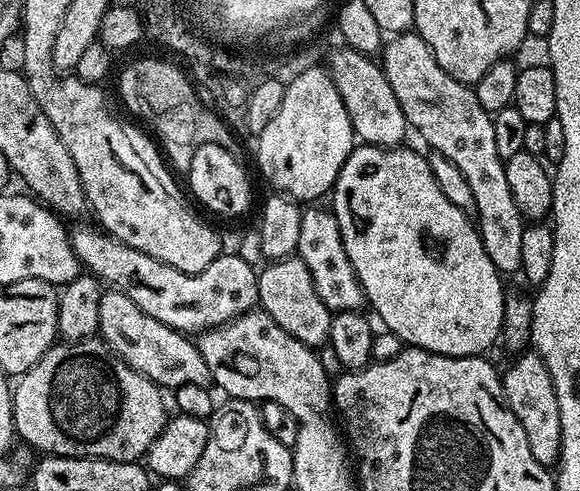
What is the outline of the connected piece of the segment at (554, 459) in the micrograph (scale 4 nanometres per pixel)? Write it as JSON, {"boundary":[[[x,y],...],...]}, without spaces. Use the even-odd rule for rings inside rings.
{"boundary":[[[535,350],[523,352],[502,375],[502,398],[508,408],[518,417],[518,425],[522,425],[522,433],[526,433],[526,441],[530,441],[530,453],[534,453],[534,461],[543,467],[555,468],[560,462],[562,449],[562,413],[558,409],[558,397],[554,389],[554,381]]]}

